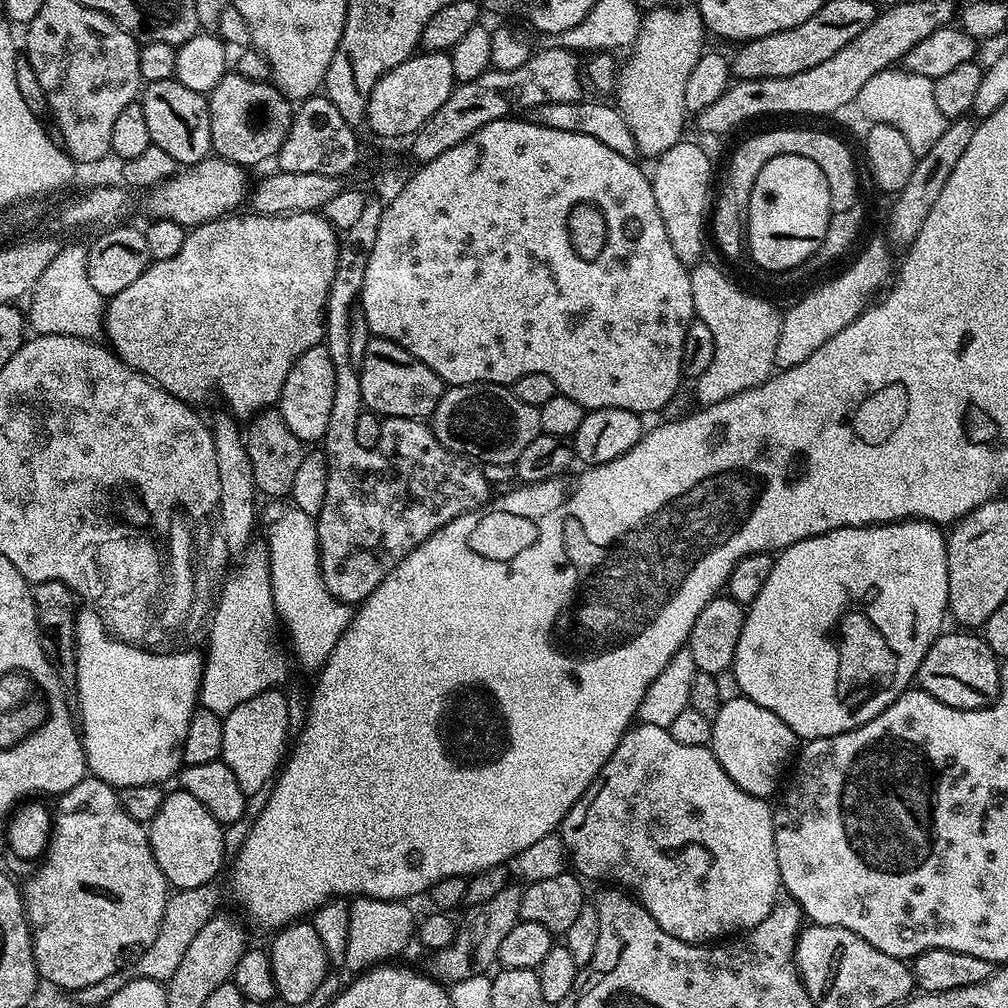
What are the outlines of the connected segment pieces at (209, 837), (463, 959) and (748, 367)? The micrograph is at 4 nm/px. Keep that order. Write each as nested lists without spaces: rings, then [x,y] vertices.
[[[182,790],[169,791],[164,797],[158,814],[147,825],[148,844],[154,854],[154,862],[162,870],[173,889],[198,887],[217,879],[220,867],[226,864],[223,838],[225,829],[213,818],[210,810],[191,794]]]
[[[512,882],[502,890],[502,894],[494,894],[490,902],[471,905],[467,909],[469,912],[464,916],[464,924],[462,920],[456,929],[454,942],[450,942],[450,946],[445,948],[435,949],[435,979],[445,986],[451,986],[462,982],[462,978],[491,973],[492,963],[495,965],[500,958],[502,938],[506,938],[506,934],[510,934],[510,930],[514,930],[514,926],[520,920],[521,902],[521,885],[518,886],[516,882]]]
[[[701,262],[691,269],[690,286],[694,294],[695,319],[706,322],[710,334],[714,334],[714,358],[706,374],[702,374],[694,382],[694,396],[701,405],[717,404],[734,394],[742,394],[742,390],[750,390],[774,375],[776,359],[774,350],[778,350],[778,334],[782,319],[781,309],[776,309],[768,300],[760,296],[751,296],[743,292],[724,272],[719,272],[709,262]]]

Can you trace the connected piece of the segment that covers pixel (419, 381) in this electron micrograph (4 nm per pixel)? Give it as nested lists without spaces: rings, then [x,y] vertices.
[[[372,338],[366,346],[358,371],[363,407],[381,418],[401,416],[415,420],[431,417],[446,391],[444,381],[434,374],[434,370],[430,370],[430,366],[389,340]]]

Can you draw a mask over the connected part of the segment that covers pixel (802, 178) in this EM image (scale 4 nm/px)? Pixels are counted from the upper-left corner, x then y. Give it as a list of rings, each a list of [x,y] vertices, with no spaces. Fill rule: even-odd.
[[[798,154],[770,158],[770,162],[762,166],[758,178],[754,178],[750,194],[747,251],[752,251],[752,260],[758,267],[775,274],[788,272],[806,263],[818,246],[822,246],[832,214],[830,190],[817,164]]]

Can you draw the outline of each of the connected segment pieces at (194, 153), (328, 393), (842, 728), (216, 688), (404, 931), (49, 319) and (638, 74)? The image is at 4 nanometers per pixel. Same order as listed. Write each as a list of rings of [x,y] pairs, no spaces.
[[[175,78],[148,84],[143,89],[142,99],[139,101],[142,110],[146,110],[146,123],[150,129],[150,138],[153,144],[157,144],[170,158],[176,160],[177,165],[187,166],[197,164],[200,160],[208,159],[212,152],[212,135],[210,134],[210,110],[208,109],[208,96],[198,90],[189,90],[182,86]]]
[[[323,343],[316,344],[286,374],[282,394],[278,401],[278,411],[286,426],[303,442],[323,441],[326,434],[326,422],[330,422],[330,406],[334,402],[334,358]]]
[[[897,520],[895,524],[869,524],[863,528],[830,530],[821,536],[794,542],[775,557],[774,570],[770,570],[766,586],[762,586],[758,598],[747,605],[742,638],[738,638],[738,650],[731,671],[736,673],[741,693],[758,702],[758,706],[766,706],[770,714],[778,714],[778,718],[782,718],[782,722],[786,722],[786,726],[790,726],[790,730],[794,730],[801,741],[837,736],[870,722],[870,718],[882,714],[882,710],[886,710],[890,702],[909,691],[922,658],[926,658],[926,650],[930,650],[930,646],[942,634],[947,612],[948,545],[941,525],[932,524],[929,520]]]
[[[264,542],[249,544],[244,555],[239,557],[236,569],[223,577],[218,588],[218,599],[212,610],[212,622],[206,633],[208,652],[203,653],[204,673],[200,683],[199,707],[218,714],[221,718],[230,714],[234,706],[242,706],[250,698],[269,691],[288,676],[288,664],[272,641],[272,627],[277,627],[278,617],[274,606],[274,590],[270,590],[270,558],[268,545]]]
[[[355,897],[351,901],[348,922],[348,942],[346,944],[345,969],[352,970],[354,974],[367,971],[369,968],[391,961],[388,960],[404,951],[416,934],[416,917],[408,908],[405,901],[370,899],[368,897]]]
[[[82,243],[61,247],[54,262],[46,266],[42,278],[32,287],[30,301],[32,309],[27,309],[26,320],[31,331],[38,336],[77,336],[83,340],[95,341],[104,326],[105,297],[90,286],[86,274],[87,247]]]
[[[653,8],[640,21],[636,40],[627,53],[628,61],[623,61],[614,85],[614,107],[626,118],[626,126],[630,126],[630,134],[634,134],[637,153],[642,157],[659,158],[670,146],[679,144],[684,132],[686,119],[686,82],[690,78],[690,70],[698,63],[698,58],[706,50],[704,44],[706,29],[700,17],[700,9],[689,8]]]

